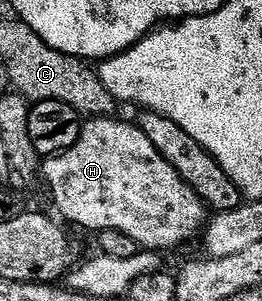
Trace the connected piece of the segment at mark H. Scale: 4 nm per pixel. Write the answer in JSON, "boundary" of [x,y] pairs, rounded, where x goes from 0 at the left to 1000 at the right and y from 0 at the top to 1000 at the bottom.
{"boundary":[[[450,385],[340,395],[313,422],[305,465],[290,465],[290,478],[244,508],[179,522],[153,578],[168,605],[176,591],[176,618],[191,628],[191,658],[206,668],[210,691],[240,711],[233,721],[271,754],[317,751],[351,771],[466,771],[557,837],[664,831],[676,817],[733,801],[752,777],[760,787],[794,734],[786,674],[763,664],[763,651],[748,651],[687,571],[672,571],[672,558],[656,558],[656,545],[611,518],[595,478],[550,452],[523,412],[508,402],[462,405]]]}

